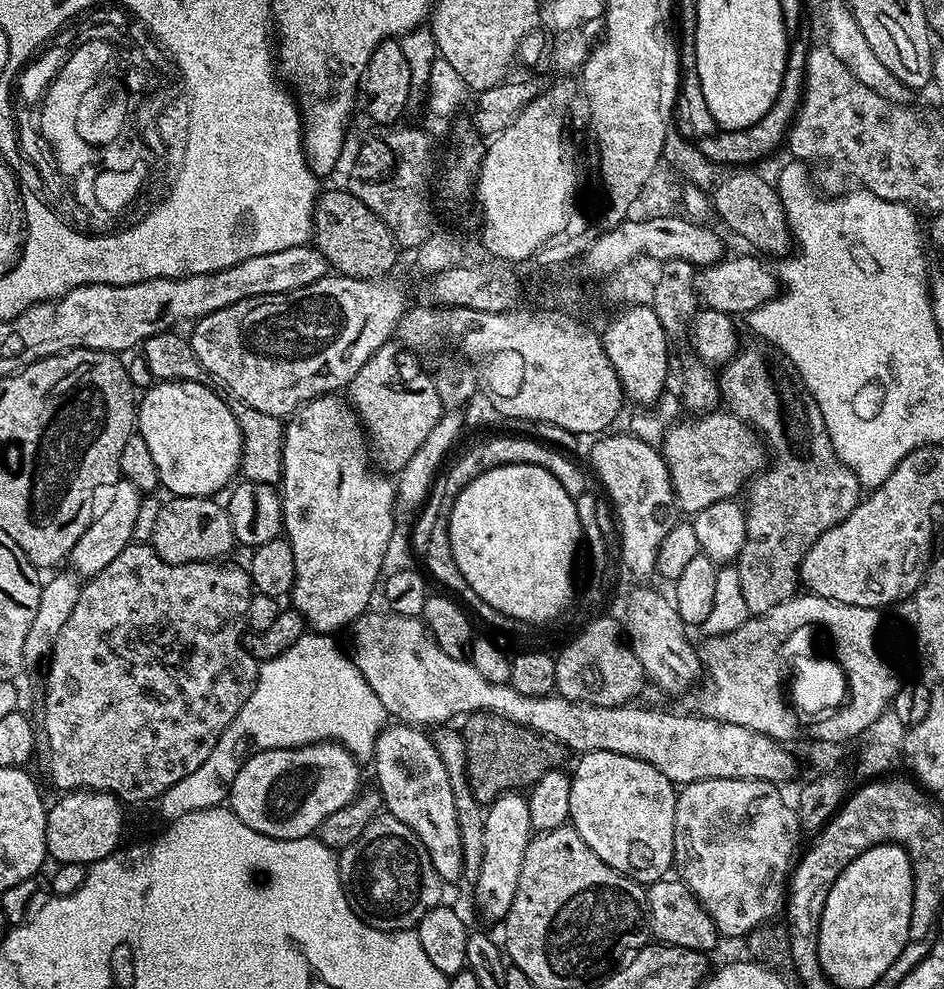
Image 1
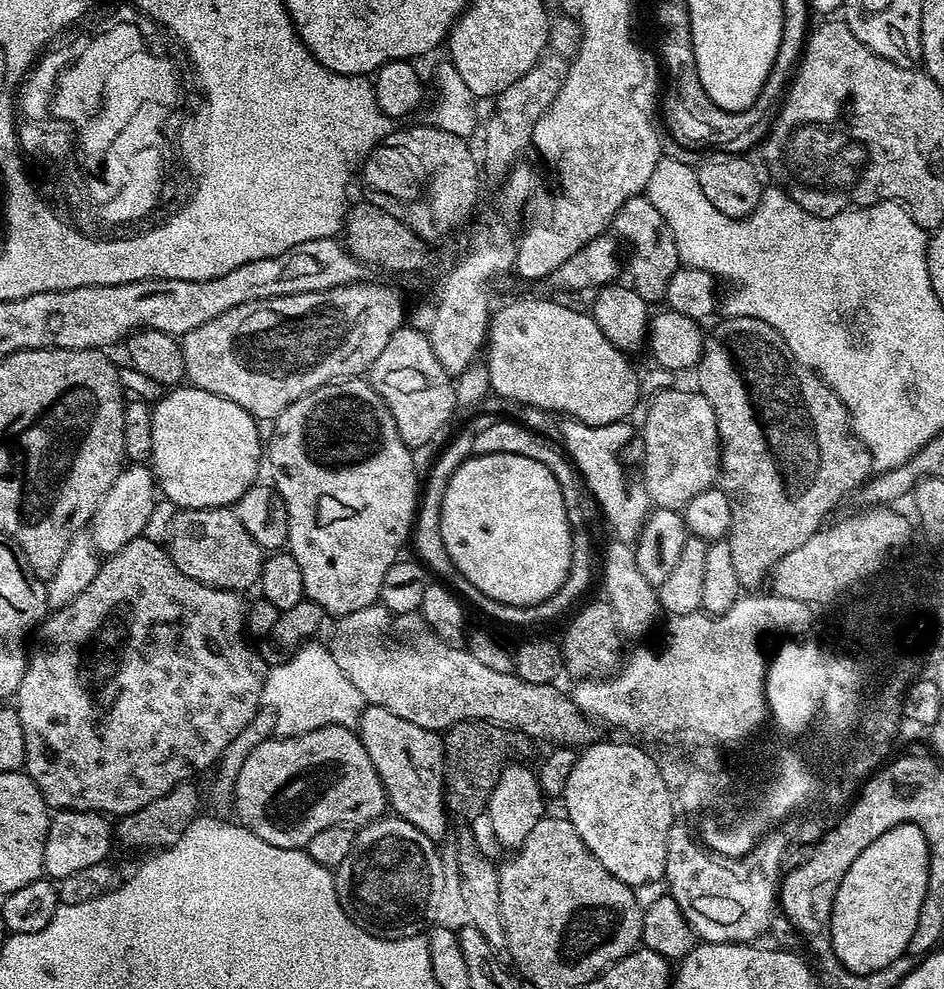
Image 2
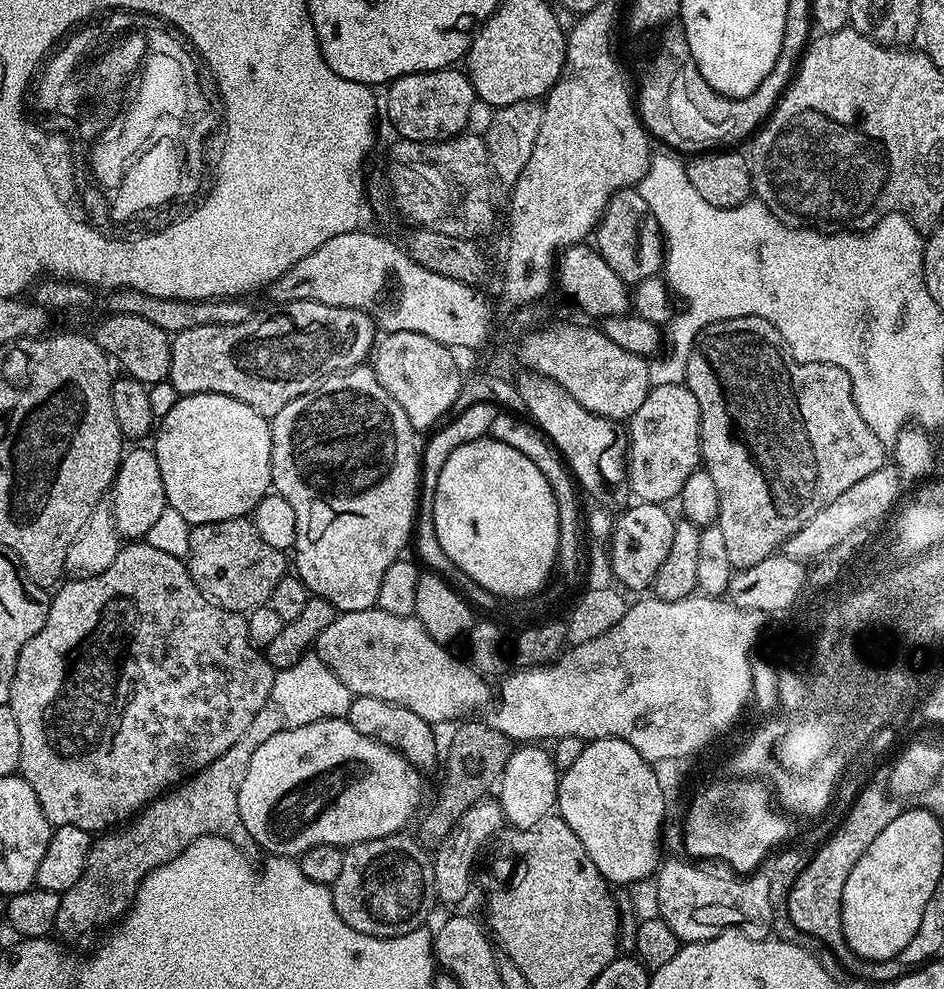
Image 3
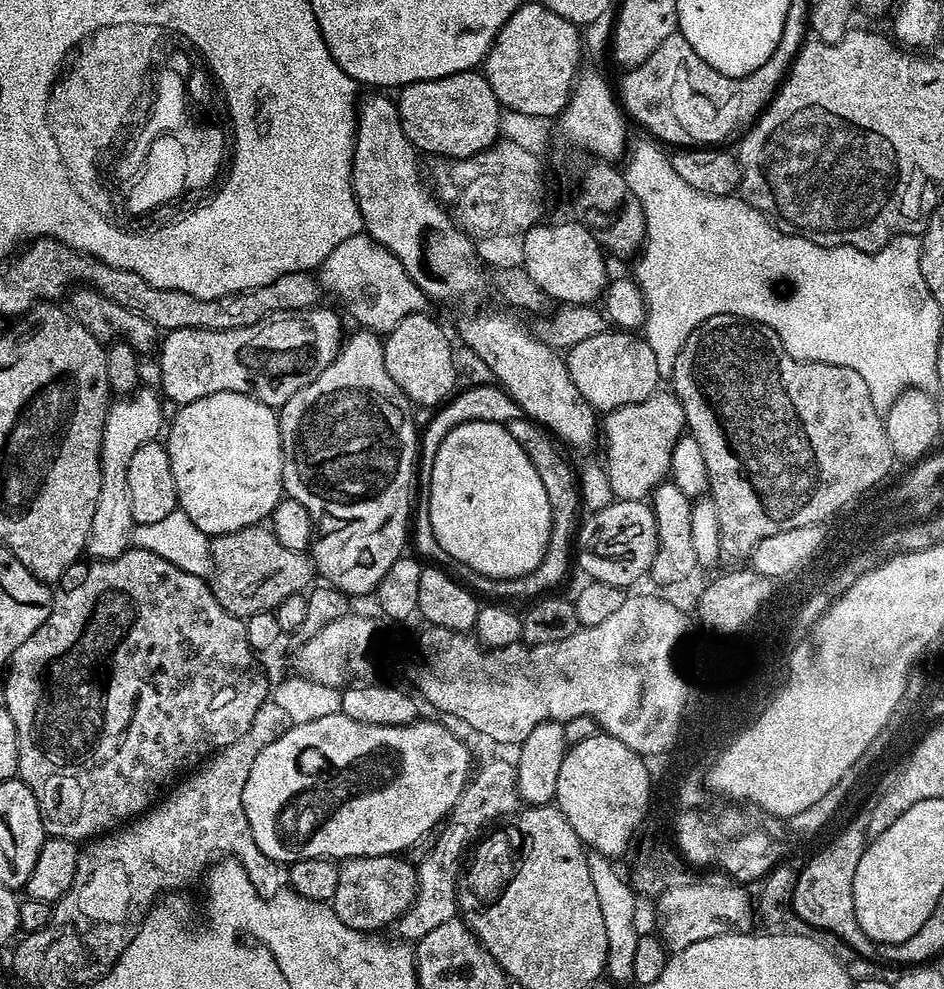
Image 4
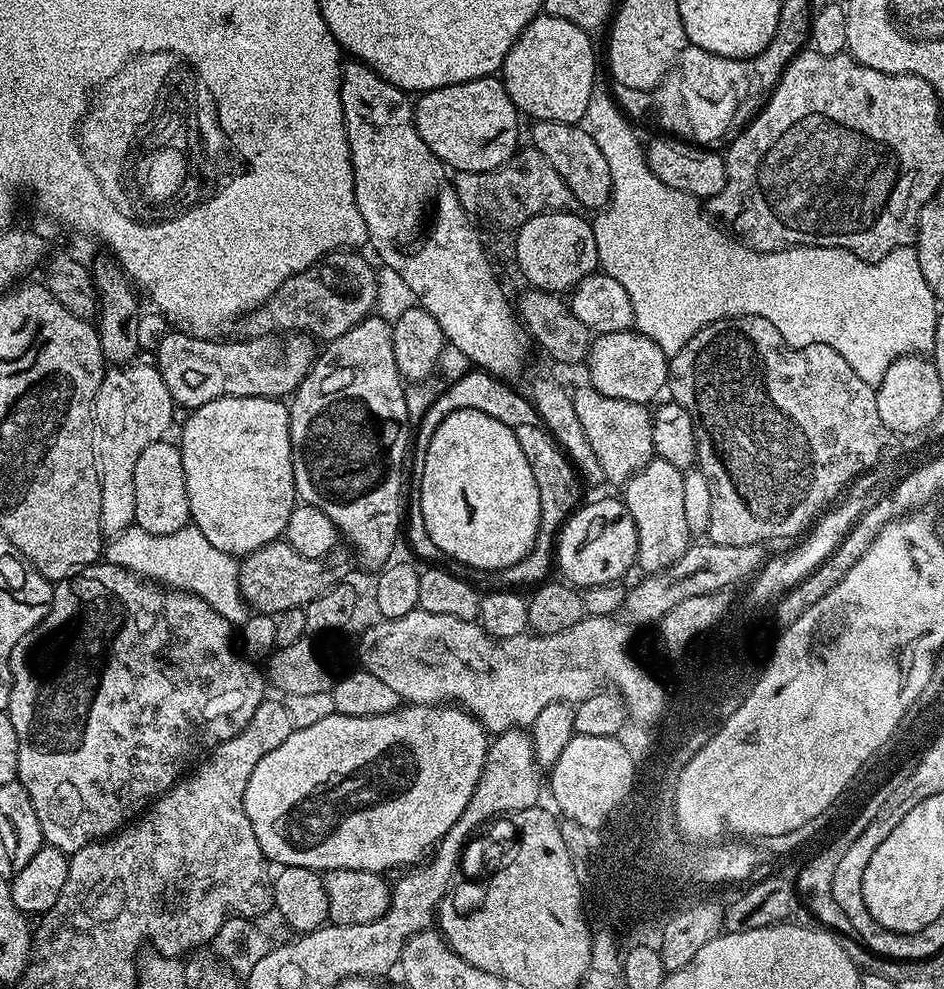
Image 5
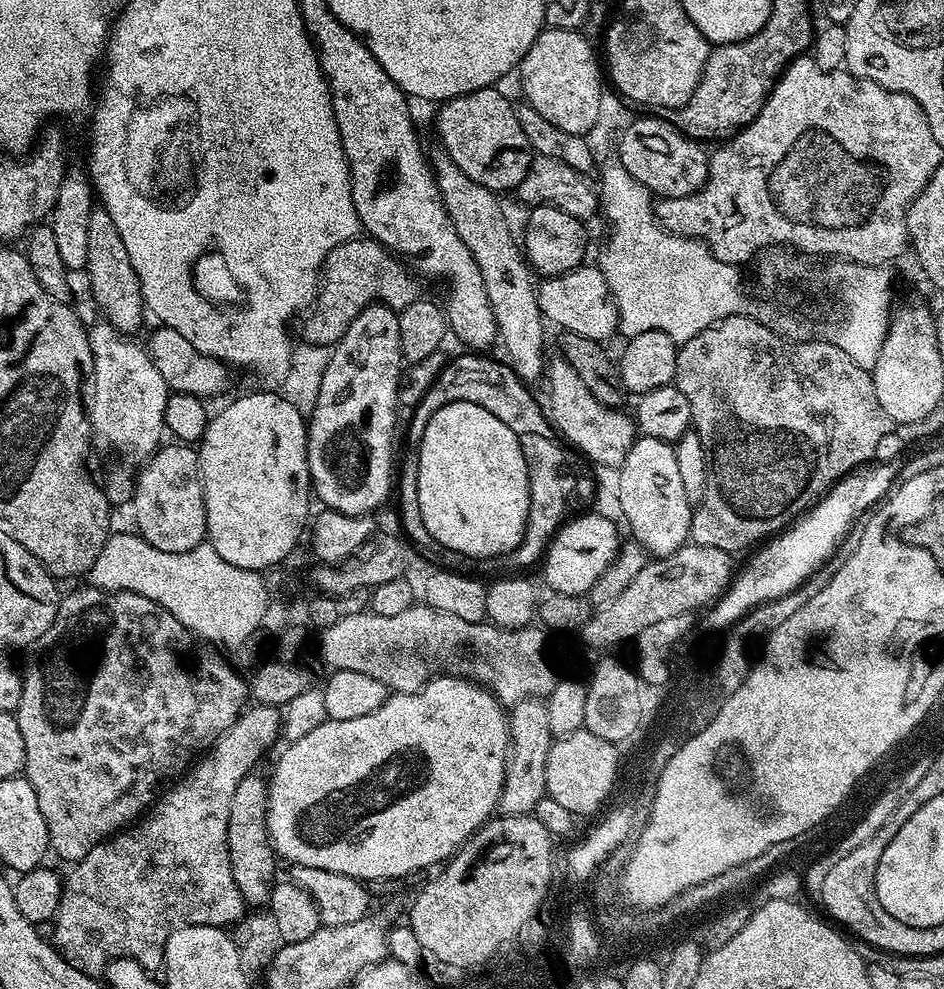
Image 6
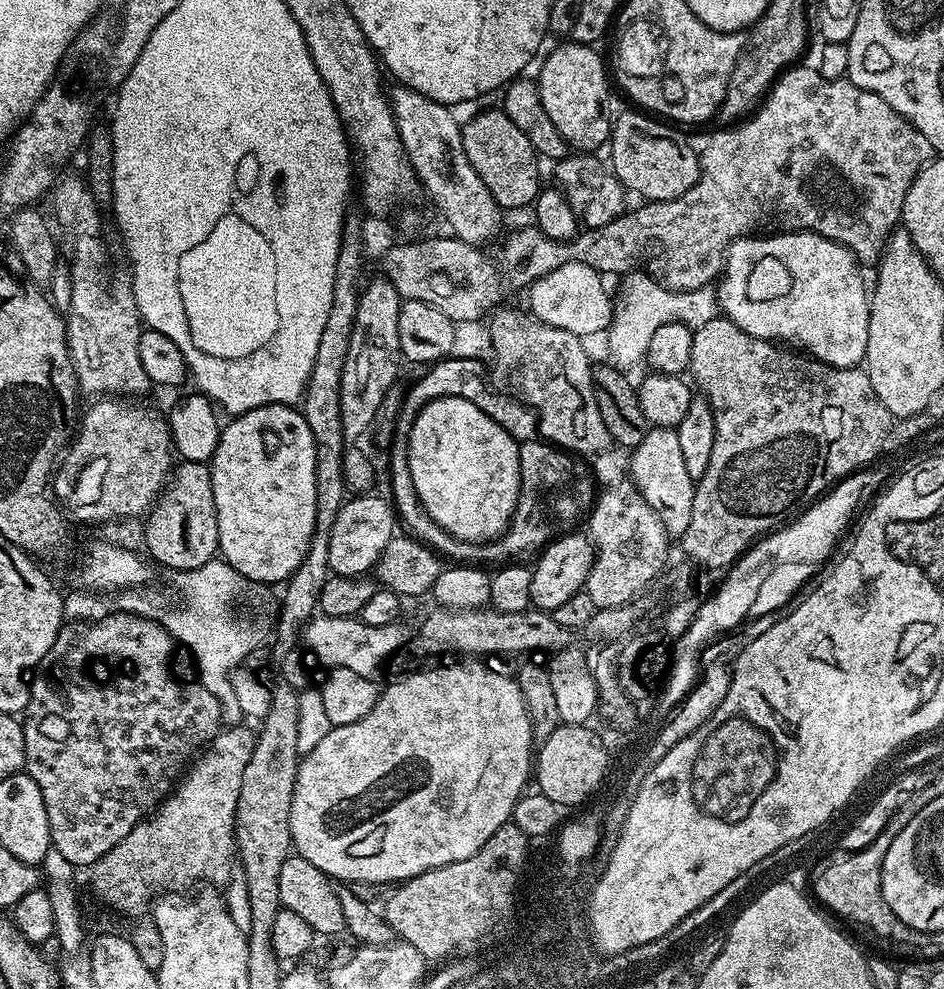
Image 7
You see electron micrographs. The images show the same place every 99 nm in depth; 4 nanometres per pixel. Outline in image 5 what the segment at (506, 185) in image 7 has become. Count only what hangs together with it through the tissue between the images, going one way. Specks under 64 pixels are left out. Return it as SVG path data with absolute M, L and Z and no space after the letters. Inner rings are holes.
M496 74L421 93L415 99L413 112L419 137L426 146L429 146L431 152L443 161L445 167L456 172L480 173L496 170L513 159L521 143L519 142L521 113L517 112L510 94L506 94L503 79Z

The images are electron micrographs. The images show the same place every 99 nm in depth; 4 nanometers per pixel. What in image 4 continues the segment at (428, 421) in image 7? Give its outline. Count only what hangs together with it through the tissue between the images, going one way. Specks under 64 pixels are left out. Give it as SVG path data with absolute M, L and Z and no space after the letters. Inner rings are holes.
M466 422L462 426L454 426L454 430L442 438L442 446L438 446L438 454L434 454L430 463L430 486L426 489L430 526L434 530L434 538L438 538L438 546L442 546L449 561L457 560L487 579L516 579L530 574L542 562L550 542L550 498L542 486L538 470L526 456L526 450L514 442L505 425Z

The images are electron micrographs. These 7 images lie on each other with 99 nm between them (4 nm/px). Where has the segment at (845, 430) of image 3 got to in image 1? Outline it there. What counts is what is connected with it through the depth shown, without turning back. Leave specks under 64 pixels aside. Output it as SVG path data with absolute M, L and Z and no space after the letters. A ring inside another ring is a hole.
M752 338L749 341L749 344L748 341L741 343L736 355L719 369L718 379L720 394L727 411L733 412L739 420L749 424L756 431L756 435L763 440L766 449L766 467L752 477L746 488L746 497L748 496L744 510L746 514L746 542L740 551L739 560L735 561L738 578L742 578L742 594L746 597L748 611L752 614L759 614L766 610L774 610L774 606L778 606L778 602L786 602L791 596L797 595L798 589L801 587L800 564L806 558L810 546L814 546L814 542L818 542L818 538L822 538L822 534L826 534L826 530L838 526L858 507L862 499L862 489L854 473L836 457L836 451L830 442L830 434L826 430L826 422L822 422L822 410L818 410L818 402L814 402L812 395L801 384L800 376L797 374L795 366L790 362L790 358L786 358L786 354L782 354L782 350L778 350L773 344L766 343L765 340Z

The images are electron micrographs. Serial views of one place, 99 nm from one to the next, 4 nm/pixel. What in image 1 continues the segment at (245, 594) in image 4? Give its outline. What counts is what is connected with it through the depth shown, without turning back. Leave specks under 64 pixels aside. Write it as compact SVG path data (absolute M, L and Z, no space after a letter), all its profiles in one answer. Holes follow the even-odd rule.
M172 496L163 501L158 522L154 522L151 545L155 552L171 564L219 561L231 548L237 547L234 530L230 526L228 509L223 503L206 496Z

